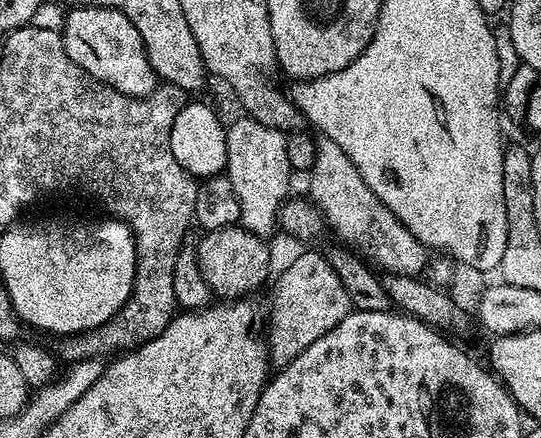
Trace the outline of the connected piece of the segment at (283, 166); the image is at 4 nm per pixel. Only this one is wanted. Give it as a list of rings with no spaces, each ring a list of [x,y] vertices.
[[[242,116],[226,127],[227,169],[225,171],[233,192],[239,201],[239,222],[244,230],[260,236],[276,232],[279,226],[279,210],[292,193],[293,171],[289,164],[284,131],[261,124],[250,116]]]

